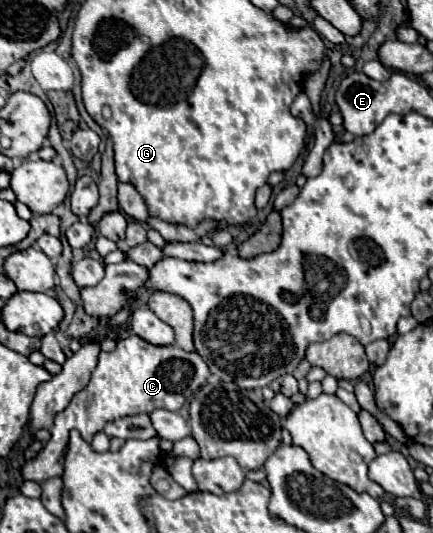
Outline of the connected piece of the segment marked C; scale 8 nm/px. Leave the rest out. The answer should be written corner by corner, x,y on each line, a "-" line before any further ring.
132,334
126,340
120,340
112,352
102,352
98,356
98,364
92,372
90,382
84,390
80,390
68,408
54,418
52,438
44,444
42,452
24,464
22,476
24,480
44,482
48,478
60,476
64,472
64,458
68,450
68,434
70,430
78,430
86,442
94,438
96,432
104,428
106,422
146,412
166,408
180,410
182,404
206,382
210,370
204,360
196,352
184,352
174,346
152,346
140,336

